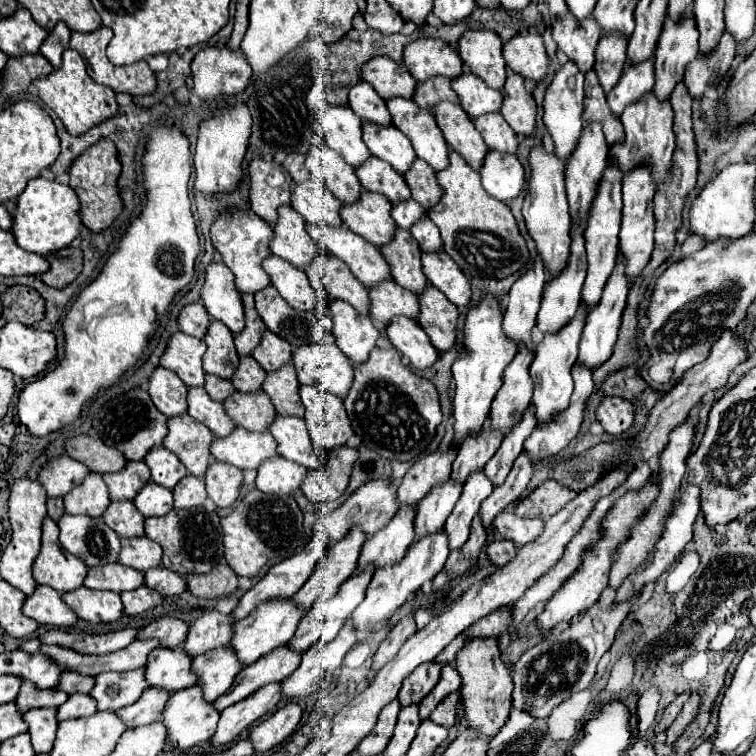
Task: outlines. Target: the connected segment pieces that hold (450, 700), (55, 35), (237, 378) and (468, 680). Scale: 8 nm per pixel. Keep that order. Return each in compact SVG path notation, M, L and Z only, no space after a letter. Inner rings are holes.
M451 692L449 696L445 696L445 700L441 700L441 704L431 714L431 718L441 726L451 728L457 720L457 704L459 704L459 692L455 692L455 694Z
M59 22L53 30L49 30L49 36L41 44L41 54L49 60L49 64L55 70L61 68L61 54L69 46L69 36L71 36L71 30L63 22Z
M241 356L239 368L231 376L231 382L239 392L255 392L255 390L261 390L265 376L267 372L257 364L253 356Z
M471 638L461 652L457 652L455 668L461 676L461 710L467 728L475 728L485 736L495 736L511 712L511 674L501 660L497 638Z

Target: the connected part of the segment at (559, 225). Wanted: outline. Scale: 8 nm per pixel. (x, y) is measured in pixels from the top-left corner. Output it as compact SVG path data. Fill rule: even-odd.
M535 146L529 152L529 168L531 178L527 184L527 194L523 202L523 218L527 224L527 232L537 244L537 250L545 262L545 270L549 276L557 276L561 268L565 266L565 260L569 256L569 228L571 228L571 216L569 216L569 204L565 194L565 164L557 154L547 154L543 146Z

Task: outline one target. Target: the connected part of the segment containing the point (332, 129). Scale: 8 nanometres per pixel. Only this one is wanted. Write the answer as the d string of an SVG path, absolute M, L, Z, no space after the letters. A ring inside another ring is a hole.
M329 104L329 108L325 108L323 112L317 112L313 128L351 166L357 166L371 156L361 138L363 122L349 106Z

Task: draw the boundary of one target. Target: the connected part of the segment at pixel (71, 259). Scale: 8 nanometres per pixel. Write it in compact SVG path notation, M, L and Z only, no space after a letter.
M73 246L61 248L61 252L51 252L45 258L49 262L49 270L41 274L41 280L47 286L65 288L81 272L81 262L83 262L81 248L73 248Z

